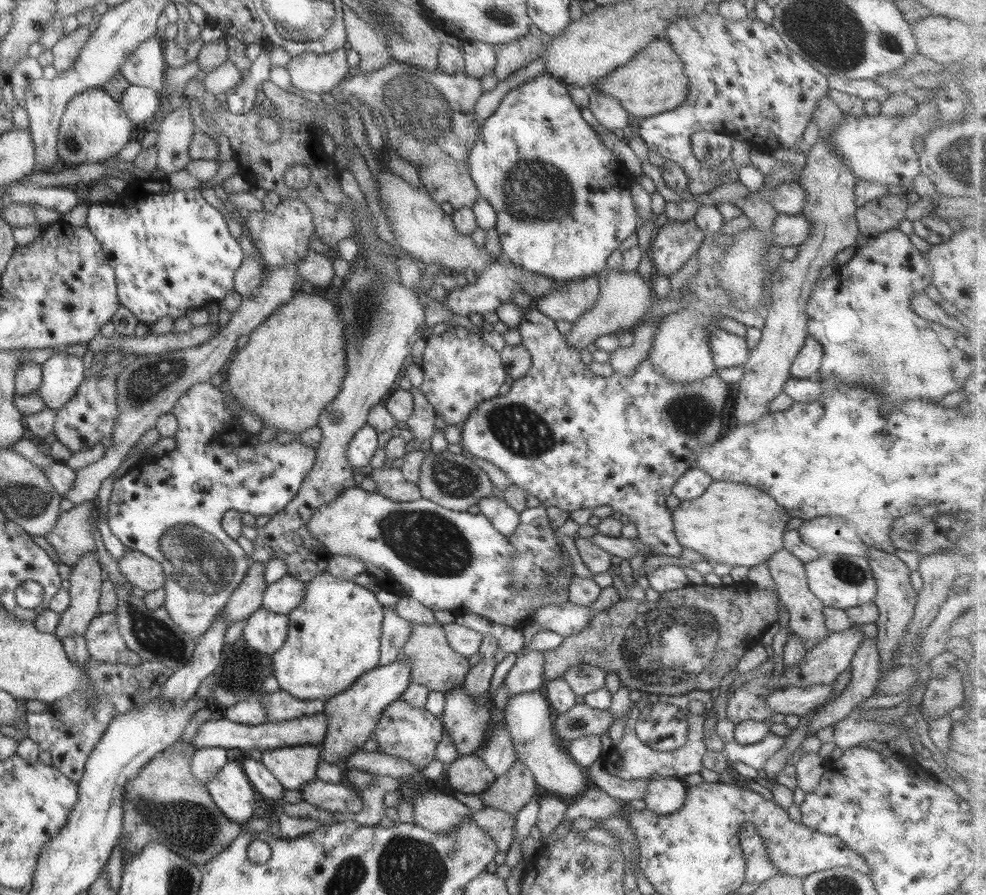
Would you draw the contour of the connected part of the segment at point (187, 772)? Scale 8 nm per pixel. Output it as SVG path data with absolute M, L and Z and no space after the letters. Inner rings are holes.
M178 740L145 765L132 781L125 782L122 863L138 857L150 843L162 843L166 849L202 868L241 833L241 825L218 810L206 785L193 775L191 761L196 751L192 742Z

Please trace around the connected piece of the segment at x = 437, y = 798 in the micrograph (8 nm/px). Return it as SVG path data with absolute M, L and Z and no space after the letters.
M436 791L416 795L410 804L415 824L440 835L462 825L475 812L453 796Z

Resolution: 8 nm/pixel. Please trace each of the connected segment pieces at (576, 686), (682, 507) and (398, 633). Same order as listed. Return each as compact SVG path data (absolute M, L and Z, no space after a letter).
M579 662L569 666L562 677L570 685L574 694L584 696L604 687L606 675L607 672L599 666Z
M714 481L702 496L682 500L672 510L674 532L684 548L696 550L714 566L720 563L731 568L751 568L784 549L783 534L791 517L769 494L753 486L730 481Z
M396 606L385 608L378 666L393 664L397 660L400 647L408 640L411 633L410 621L397 615L395 608Z

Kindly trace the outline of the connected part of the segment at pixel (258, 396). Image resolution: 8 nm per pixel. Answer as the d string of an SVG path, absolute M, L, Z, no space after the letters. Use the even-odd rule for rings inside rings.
M298 288L288 302L280 303L249 336L248 344L234 352L228 366L228 378L225 380L232 395L244 411L256 412L265 428L272 426L298 438L301 432L318 425L322 411L337 398L346 378L346 339L344 323L338 318L338 308L316 292Z

